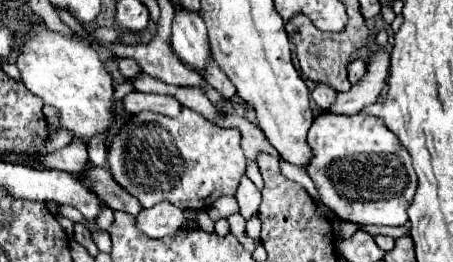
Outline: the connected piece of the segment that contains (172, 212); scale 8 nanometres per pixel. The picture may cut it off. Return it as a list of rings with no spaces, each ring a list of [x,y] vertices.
[[[160,202],[148,210],[144,208],[136,216],[136,222],[146,236],[162,238],[176,232],[186,222],[186,216],[184,216],[184,210],[172,206],[170,202]]]

